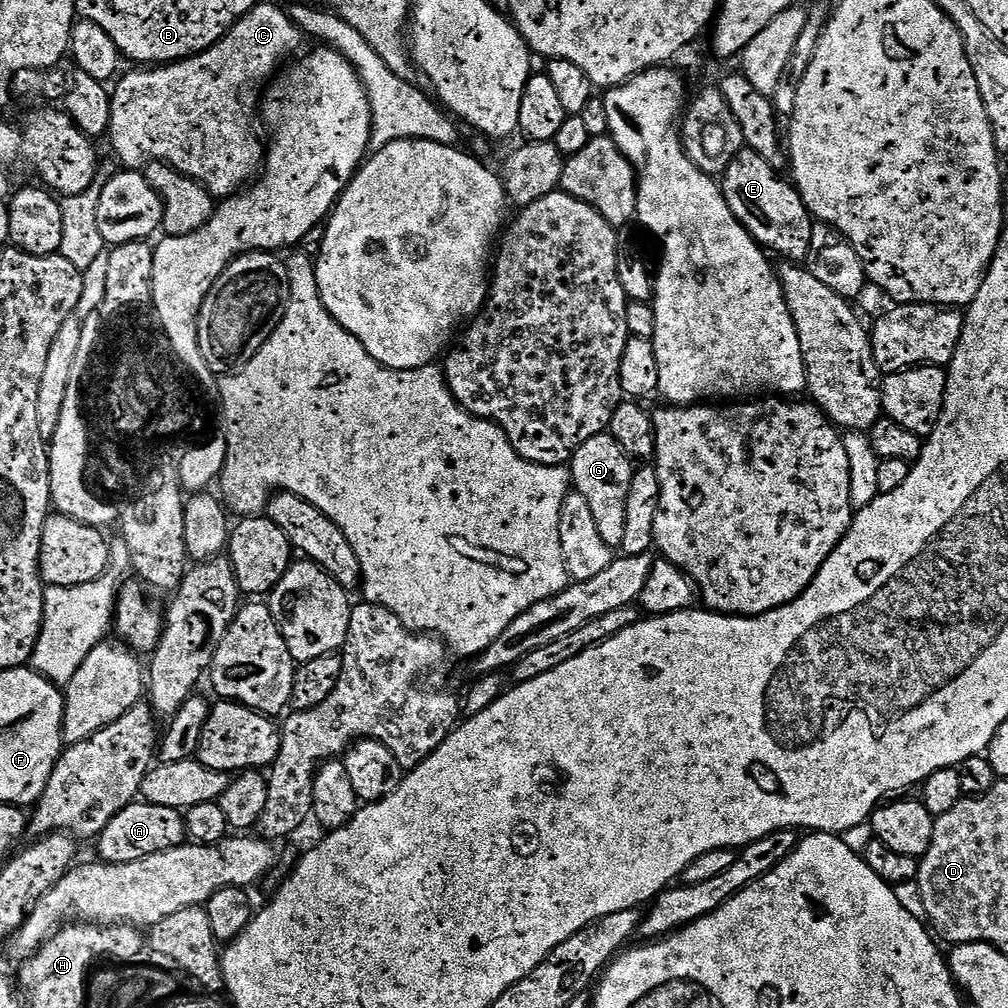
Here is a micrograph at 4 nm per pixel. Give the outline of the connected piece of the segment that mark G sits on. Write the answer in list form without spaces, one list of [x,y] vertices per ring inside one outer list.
[[[601,434],[590,438],[590,442],[582,442],[578,450],[573,452],[570,461],[572,474],[571,487],[590,506],[590,514],[594,514],[594,522],[598,522],[598,532],[602,540],[613,550],[619,549],[626,538],[626,504],[630,498],[630,484],[634,471],[634,461],[626,455],[622,446],[610,434]]]

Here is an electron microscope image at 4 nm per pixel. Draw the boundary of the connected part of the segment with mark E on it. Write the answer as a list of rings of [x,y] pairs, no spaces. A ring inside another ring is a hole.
[[[745,150],[722,173],[724,197],[730,210],[744,223],[744,229],[757,244],[773,253],[781,252],[788,259],[785,261],[804,262],[808,258],[814,217],[796,191],[795,183],[784,181],[780,176],[783,175],[772,168],[766,158]],[[763,216],[768,220],[760,220]]]

